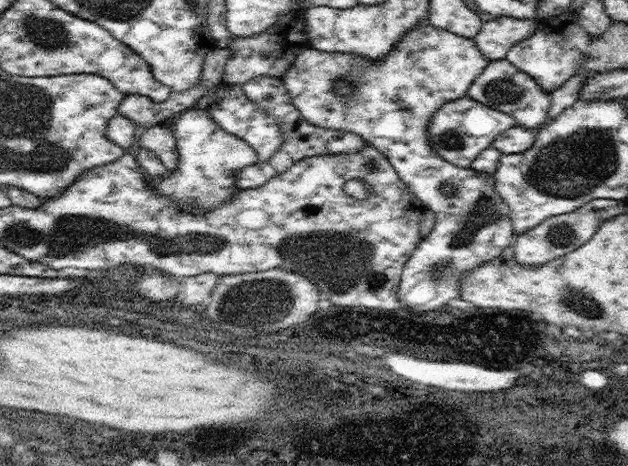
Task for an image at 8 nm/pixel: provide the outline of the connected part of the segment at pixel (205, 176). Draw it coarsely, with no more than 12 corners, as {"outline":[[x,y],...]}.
{"outline":[[206,110],[171,124],[178,166],[157,185],[183,209],[211,211],[259,161]]}

